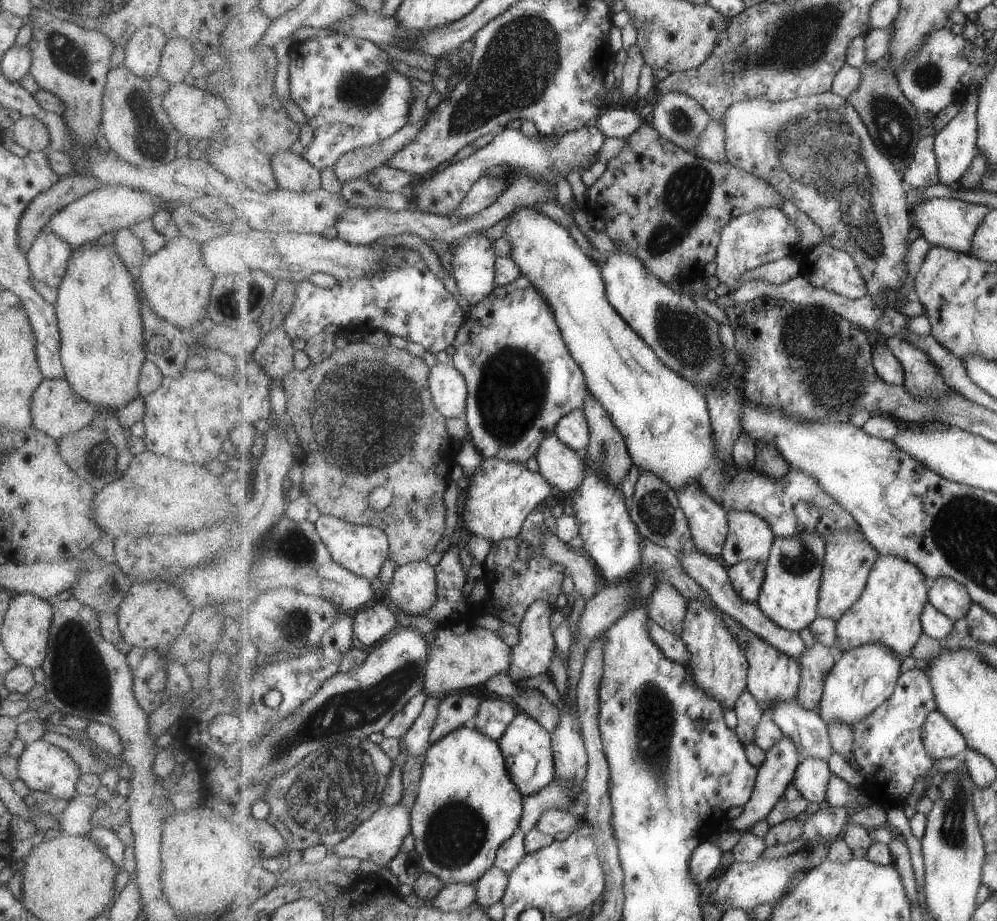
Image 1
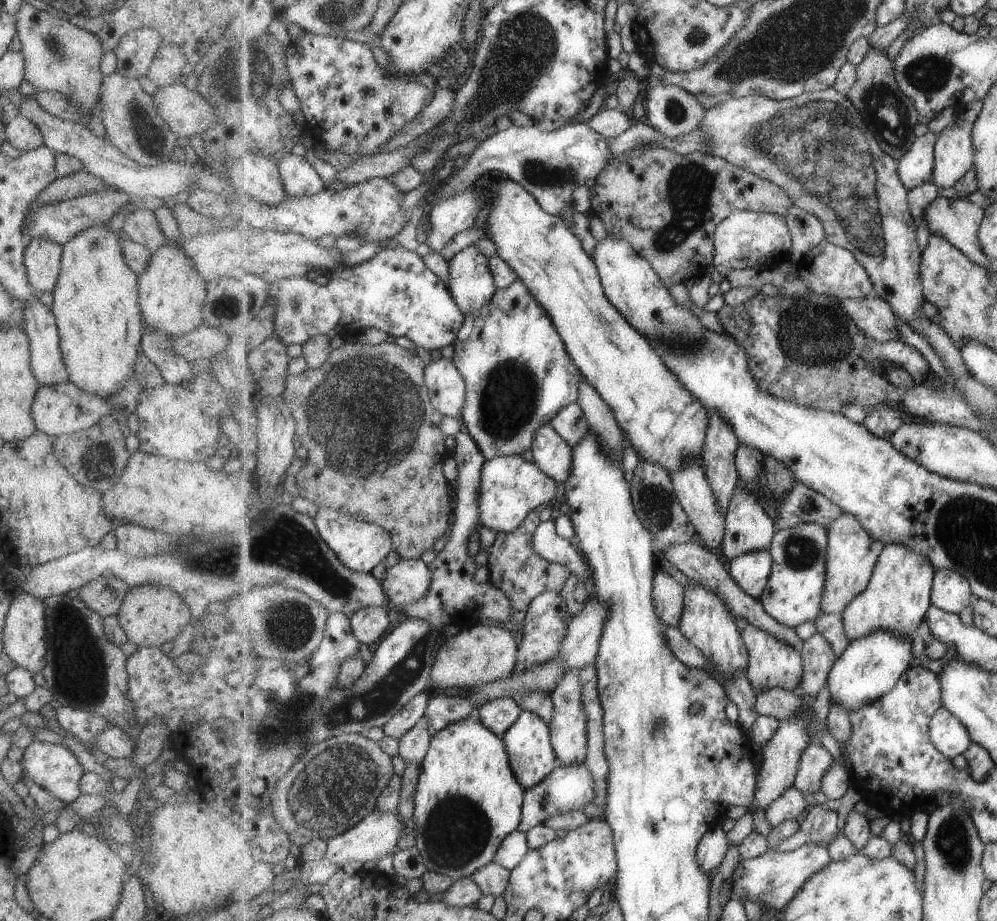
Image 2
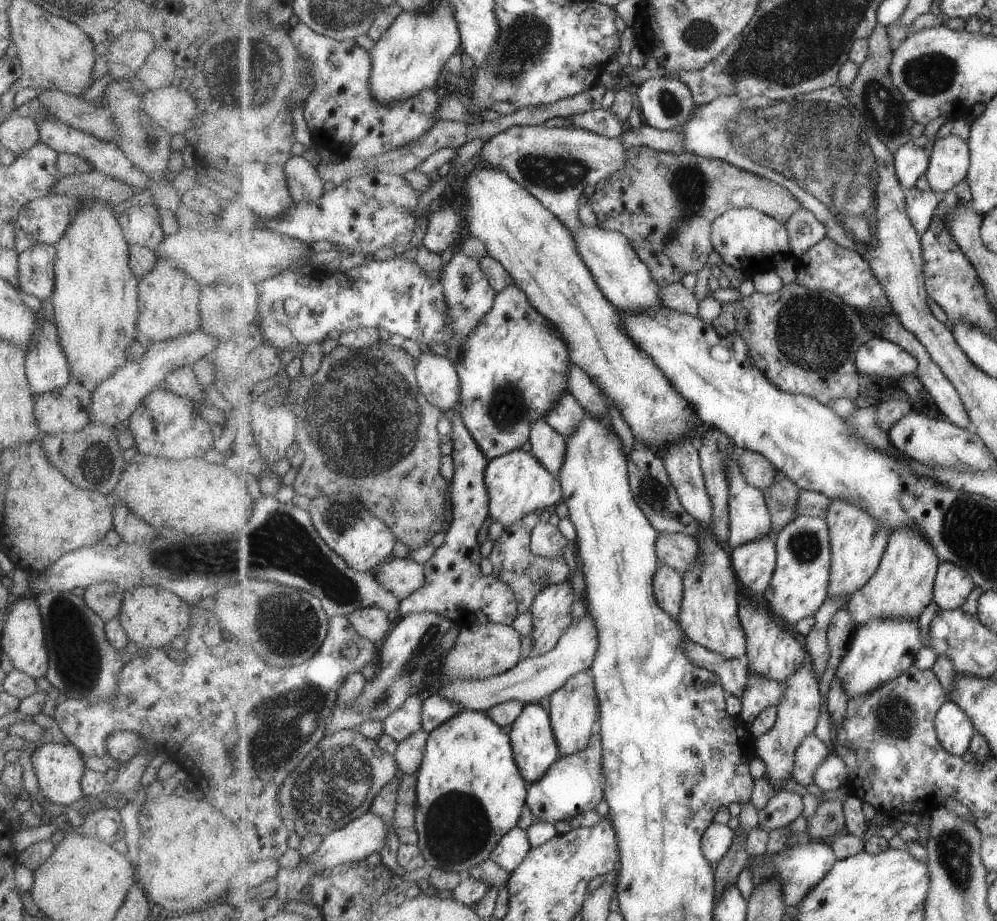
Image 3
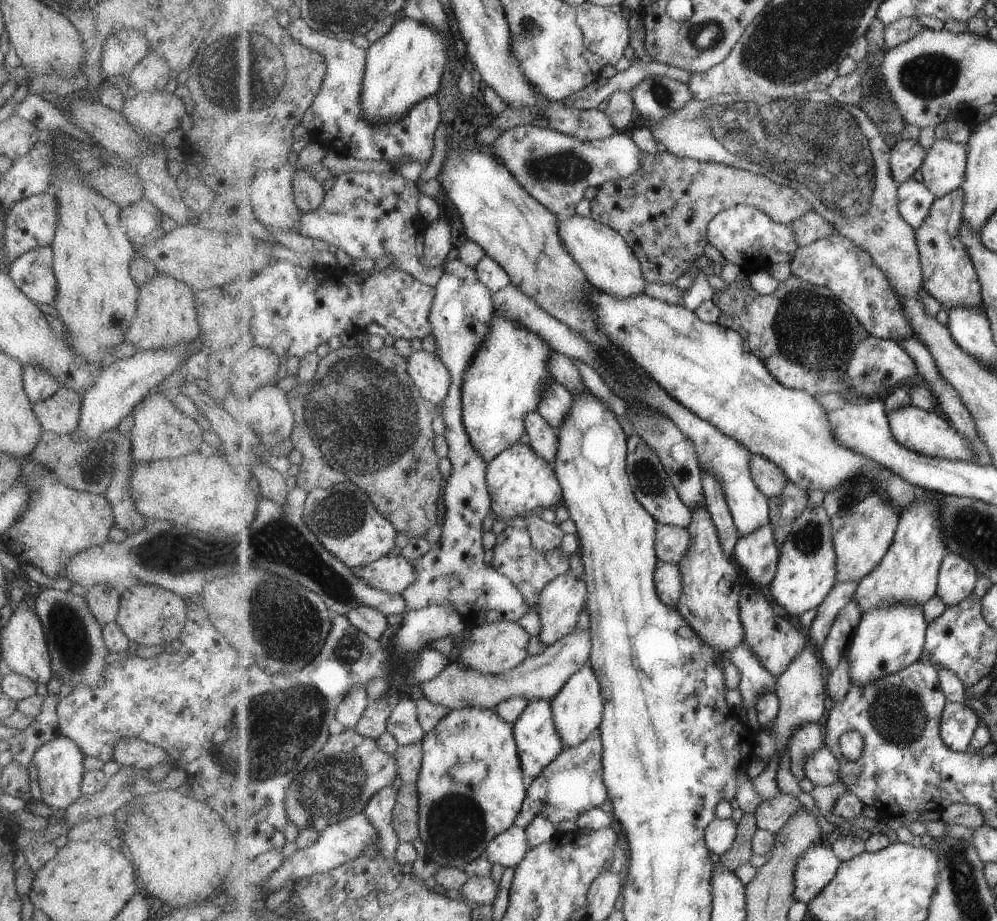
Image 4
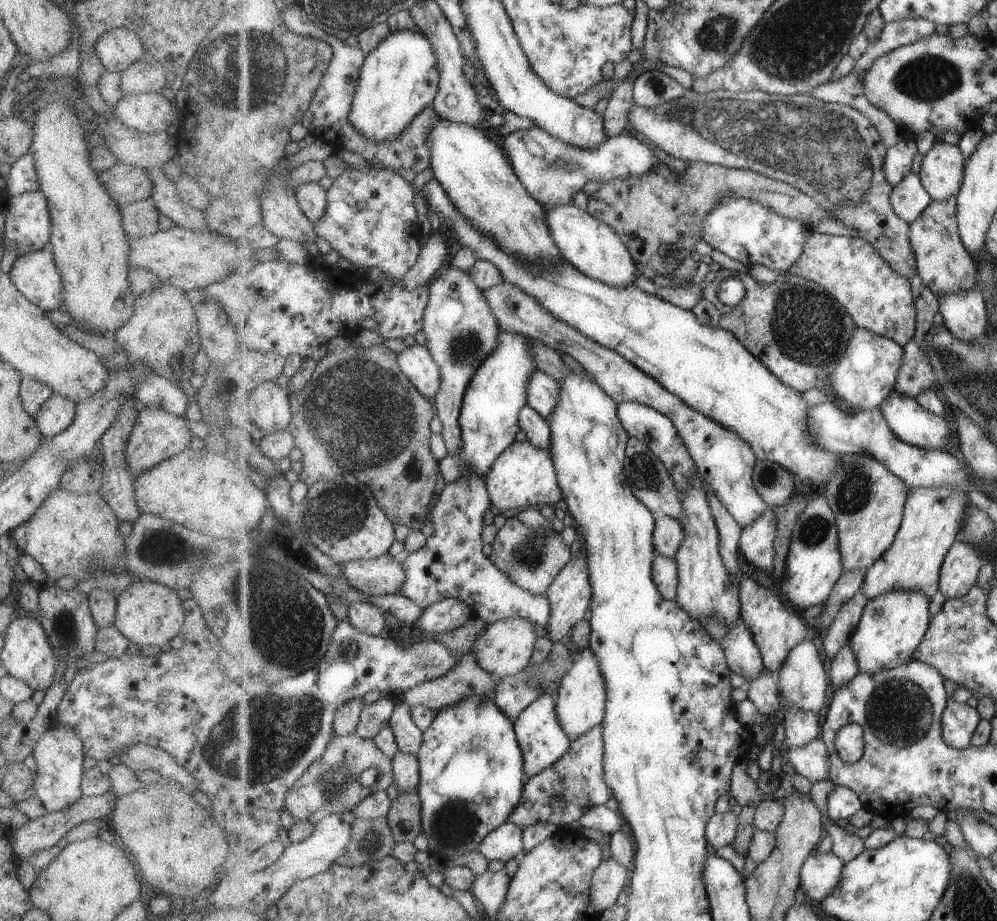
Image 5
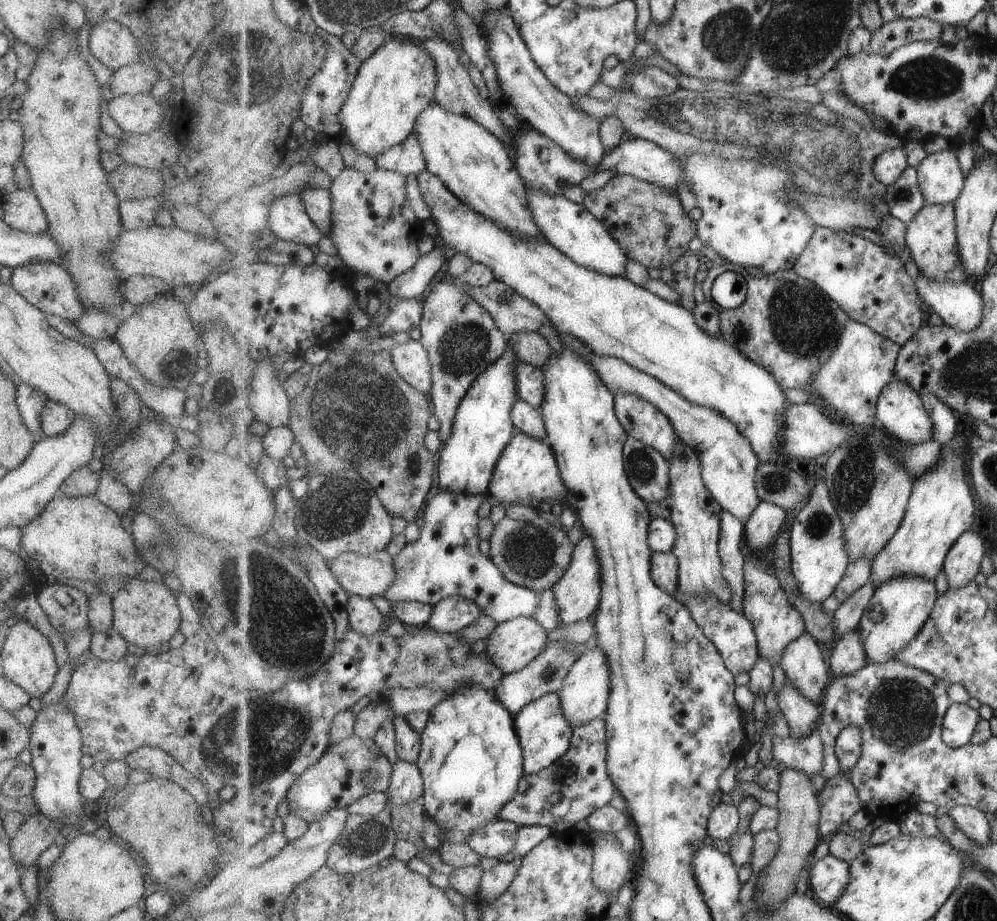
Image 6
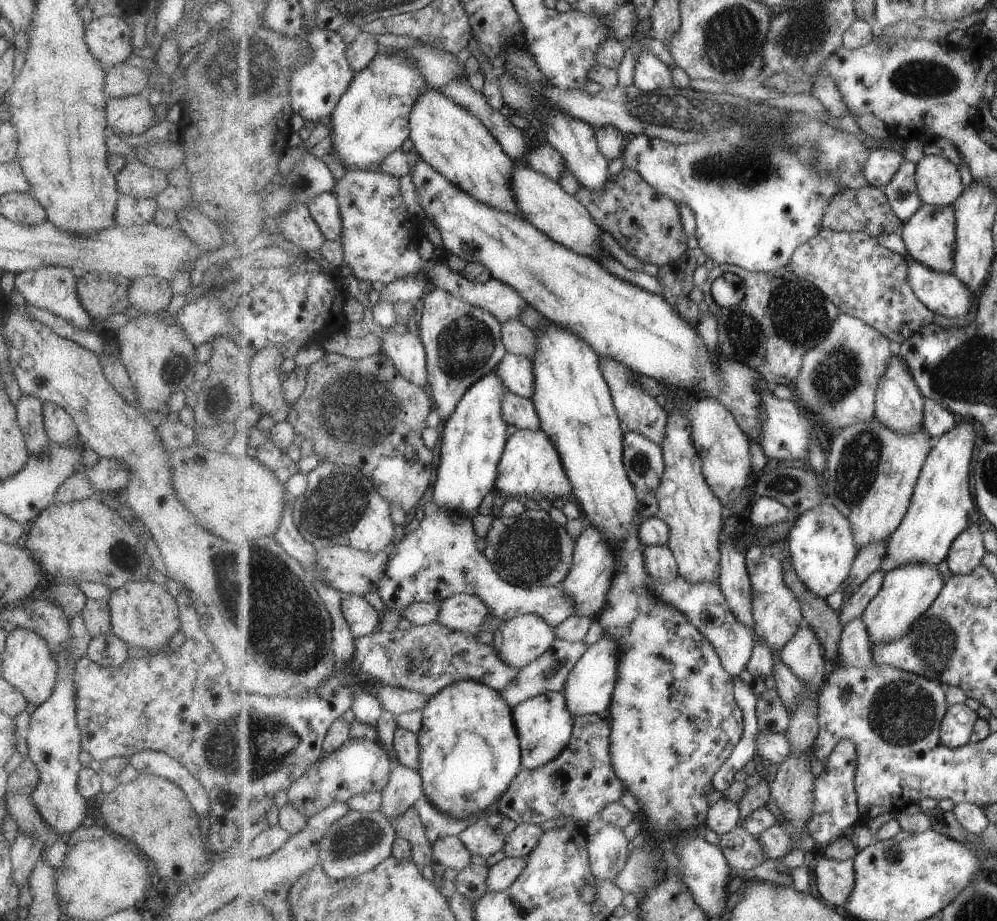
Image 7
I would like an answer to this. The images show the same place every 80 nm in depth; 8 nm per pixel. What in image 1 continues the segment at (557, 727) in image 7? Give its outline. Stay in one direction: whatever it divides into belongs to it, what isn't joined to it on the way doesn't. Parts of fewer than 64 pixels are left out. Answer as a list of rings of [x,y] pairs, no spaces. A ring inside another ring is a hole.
[[[525,712],[519,713],[498,743],[506,758],[511,778],[525,797],[537,794],[556,778],[556,758],[554,757],[552,734],[532,716]]]

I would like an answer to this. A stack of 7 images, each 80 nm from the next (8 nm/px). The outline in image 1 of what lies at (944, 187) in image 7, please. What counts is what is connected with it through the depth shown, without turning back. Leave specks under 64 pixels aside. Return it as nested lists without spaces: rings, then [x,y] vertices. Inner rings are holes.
[[[977,89],[971,90],[971,94],[966,96],[966,100],[961,103],[963,110],[953,118],[953,122],[949,122],[949,126],[943,127],[936,134],[935,148],[940,166],[940,179],[941,184],[946,186],[958,183],[978,155],[978,104],[980,97],[978,93]]]

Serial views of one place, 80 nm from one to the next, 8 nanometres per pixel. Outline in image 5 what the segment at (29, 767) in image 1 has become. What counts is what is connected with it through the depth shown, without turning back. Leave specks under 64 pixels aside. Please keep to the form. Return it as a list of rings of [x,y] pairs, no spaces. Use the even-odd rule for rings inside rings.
[[[59,720],[51,722],[47,732],[36,740],[32,756],[36,762],[34,796],[40,800],[47,813],[67,808],[81,798],[80,780],[84,771],[81,767],[82,742],[70,726]]]

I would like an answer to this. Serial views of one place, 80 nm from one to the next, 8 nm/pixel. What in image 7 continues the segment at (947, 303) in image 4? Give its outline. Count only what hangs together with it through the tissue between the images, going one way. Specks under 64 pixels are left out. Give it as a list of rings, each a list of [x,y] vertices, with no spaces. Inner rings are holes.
[[[921,205],[921,208],[905,223],[900,234],[905,242],[909,256],[922,262],[931,270],[951,274],[955,268],[955,255],[958,247],[956,228],[958,216],[954,205],[946,207]]]

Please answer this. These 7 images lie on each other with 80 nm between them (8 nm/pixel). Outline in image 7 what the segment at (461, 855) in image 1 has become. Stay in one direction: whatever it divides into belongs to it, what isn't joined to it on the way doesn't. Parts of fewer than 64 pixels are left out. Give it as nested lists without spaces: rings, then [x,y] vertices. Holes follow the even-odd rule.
[[[459,680],[431,697],[429,704],[423,708],[422,712],[423,729],[418,735],[421,768],[418,772],[424,781],[424,794],[429,796],[429,800],[433,800],[433,804],[439,806],[439,810],[445,812],[447,816],[467,820],[469,816],[475,816],[475,814],[487,810],[491,804],[502,799],[507,788],[511,787],[511,782],[515,780],[515,776],[518,776],[519,772],[524,769],[522,745],[515,725],[514,710],[503,698],[502,692],[490,688],[483,682],[477,682],[477,680]],[[459,740],[463,740],[463,744],[465,744],[463,756],[459,756],[463,760],[463,770],[457,770],[453,774],[453,778],[449,778],[451,774],[445,766],[447,766],[449,754],[453,754],[455,748],[459,746]]]

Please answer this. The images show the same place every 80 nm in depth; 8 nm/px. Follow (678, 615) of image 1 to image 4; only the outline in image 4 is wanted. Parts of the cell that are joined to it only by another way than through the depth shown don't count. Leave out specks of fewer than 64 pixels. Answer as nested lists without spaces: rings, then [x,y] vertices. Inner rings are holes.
[[[659,561],[657,563],[654,583],[657,585],[657,592],[661,600],[674,609],[677,608],[682,595],[682,574],[680,566]]]

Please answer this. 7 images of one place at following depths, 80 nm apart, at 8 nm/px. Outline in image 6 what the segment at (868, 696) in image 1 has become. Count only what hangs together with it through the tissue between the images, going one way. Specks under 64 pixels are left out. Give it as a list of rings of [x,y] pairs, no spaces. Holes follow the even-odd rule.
[[[917,575],[896,577],[877,587],[860,622],[868,664],[893,661],[898,651],[913,642],[926,626],[939,597],[935,582]]]

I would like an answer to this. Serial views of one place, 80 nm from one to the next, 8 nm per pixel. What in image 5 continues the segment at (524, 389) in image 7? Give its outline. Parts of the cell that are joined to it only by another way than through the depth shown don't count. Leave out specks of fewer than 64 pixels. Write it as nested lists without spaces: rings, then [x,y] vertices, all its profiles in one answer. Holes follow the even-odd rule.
[[[538,370],[529,384],[528,404],[549,420],[559,404],[560,394],[560,382]]]

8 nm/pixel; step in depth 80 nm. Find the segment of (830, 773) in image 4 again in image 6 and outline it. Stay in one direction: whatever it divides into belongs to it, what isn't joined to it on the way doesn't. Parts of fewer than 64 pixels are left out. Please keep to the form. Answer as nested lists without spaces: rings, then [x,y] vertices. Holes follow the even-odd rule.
[[[817,729],[804,739],[796,739],[791,735],[784,739],[774,737],[772,743],[774,758],[787,767],[806,772],[810,777],[822,774],[825,747]]]

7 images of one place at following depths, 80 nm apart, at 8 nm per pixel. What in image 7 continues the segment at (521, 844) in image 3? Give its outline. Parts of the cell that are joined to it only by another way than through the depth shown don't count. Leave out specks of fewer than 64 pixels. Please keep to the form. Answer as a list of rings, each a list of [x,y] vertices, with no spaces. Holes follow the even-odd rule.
[[[497,812],[487,818],[474,820],[459,834],[459,838],[471,854],[490,859],[495,852],[505,848],[507,838],[517,829],[517,826],[511,818]]]

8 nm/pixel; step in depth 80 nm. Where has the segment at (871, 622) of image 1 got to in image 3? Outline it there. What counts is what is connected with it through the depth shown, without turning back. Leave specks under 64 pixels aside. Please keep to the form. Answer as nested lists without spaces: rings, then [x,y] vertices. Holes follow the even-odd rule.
[[[905,527],[896,530],[890,536],[890,543],[883,553],[878,571],[861,590],[849,598],[845,606],[851,613],[856,630],[869,622],[871,617],[896,617],[917,621],[923,610],[934,602],[934,586],[941,563],[934,545],[922,534],[922,529]]]

